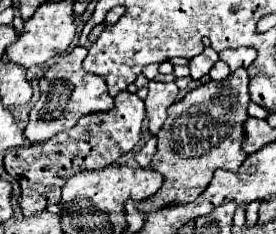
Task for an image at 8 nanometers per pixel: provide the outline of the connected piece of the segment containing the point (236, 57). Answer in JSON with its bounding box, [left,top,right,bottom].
[220,47,256,71]

